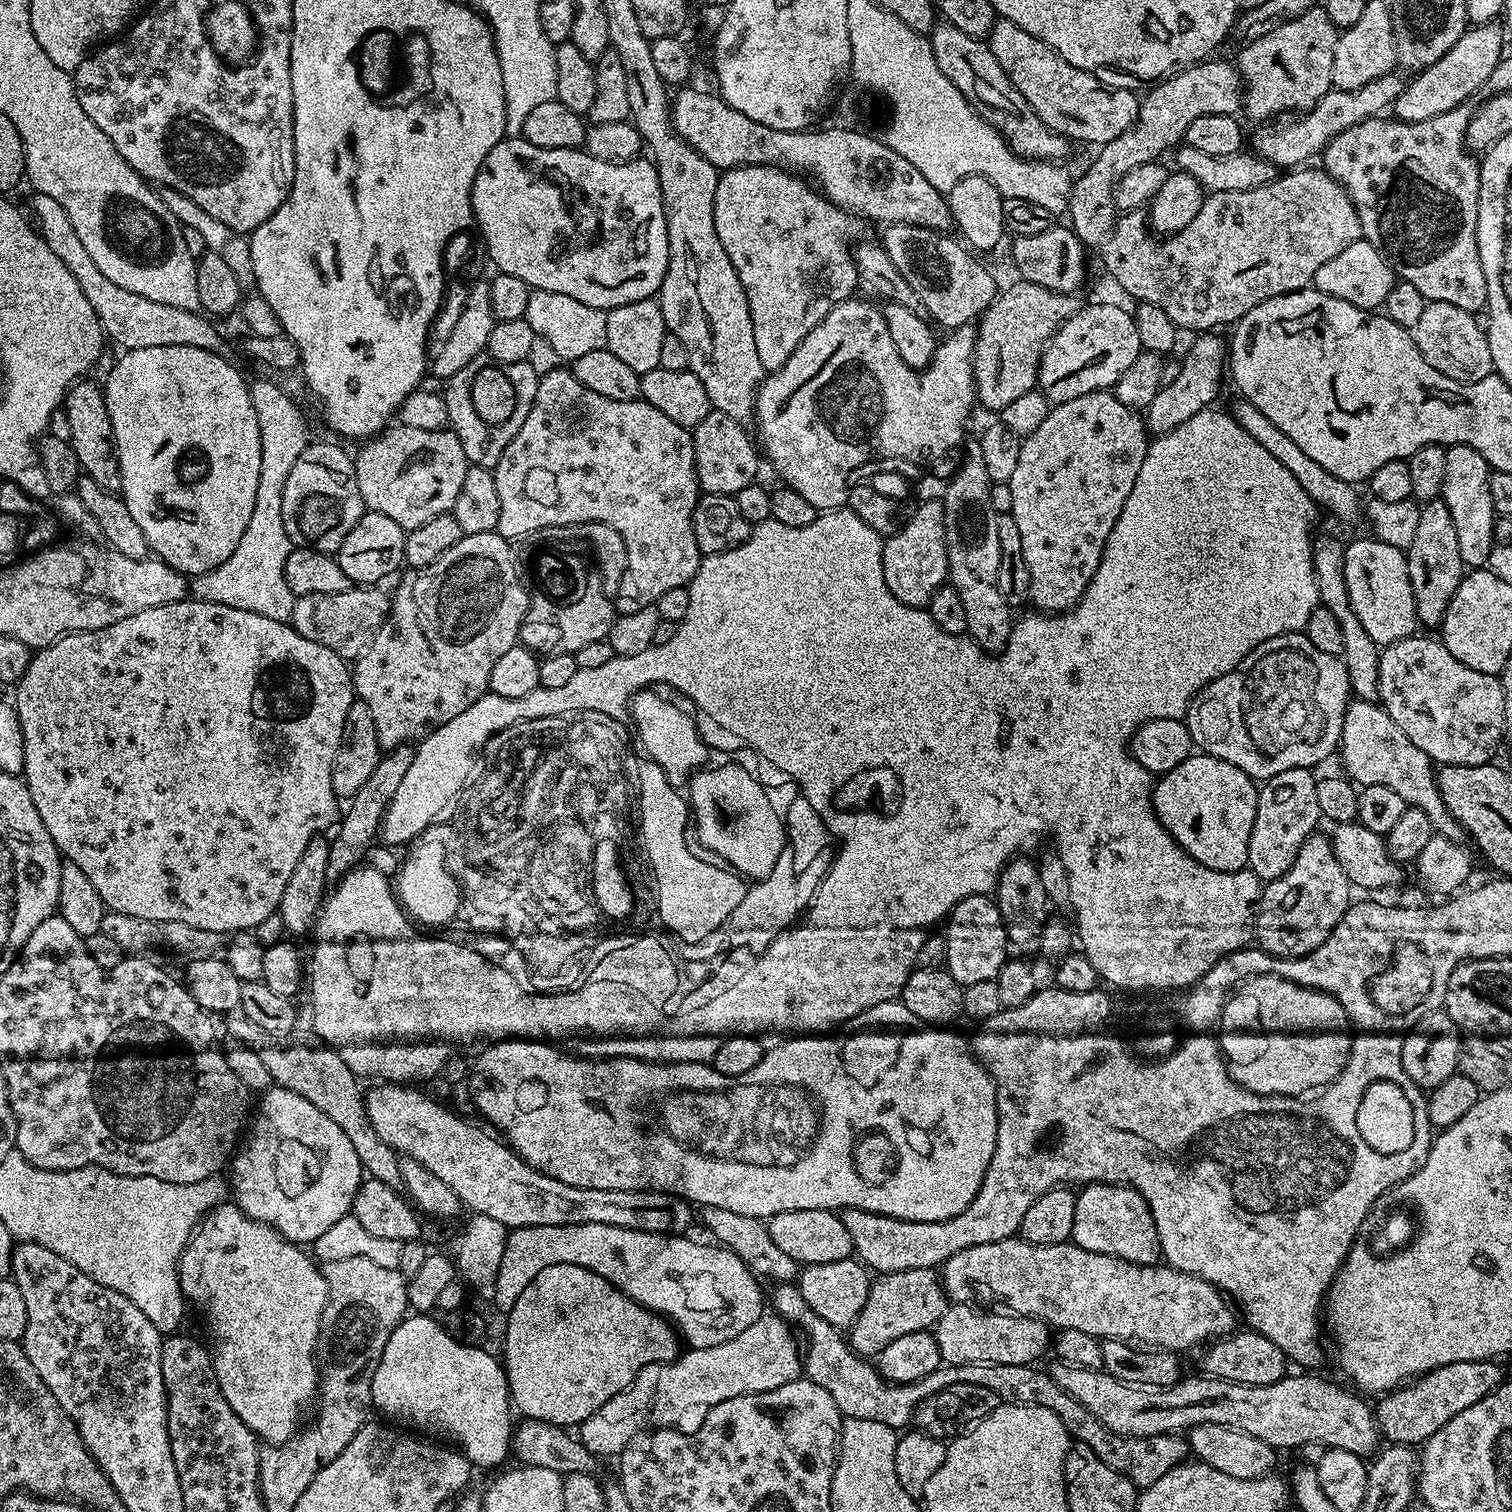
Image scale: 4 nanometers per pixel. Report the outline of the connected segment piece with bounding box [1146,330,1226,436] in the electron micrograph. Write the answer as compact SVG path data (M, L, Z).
M1215 331L1201 332L1182 356L1182 371L1171 386L1160 388L1146 410L1146 427L1149 433L1164 436L1170 430L1182 426L1186 418L1194 418L1204 408L1213 407L1220 392L1220 379L1226 376L1226 340Z

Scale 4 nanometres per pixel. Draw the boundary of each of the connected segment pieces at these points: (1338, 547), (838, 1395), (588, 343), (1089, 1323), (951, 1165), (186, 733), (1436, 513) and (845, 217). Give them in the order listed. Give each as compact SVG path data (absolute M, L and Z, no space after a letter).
M1317 535L1312 541L1312 573L1318 582L1320 604L1338 618L1338 626L1342 626L1342 646L1344 647L1343 662L1346 666L1348 681L1352 687L1352 696L1358 700L1379 701L1380 686L1378 684L1378 666L1380 665L1381 645L1366 634L1362 622L1358 622L1358 614L1350 604L1350 590L1346 588L1346 554L1345 541L1340 541L1336 536Z
M795 1283L778 1284L771 1289L770 1308L775 1315L788 1321L789 1325L800 1327L802 1337L802 1372L807 1380L822 1386L830 1398L834 1398L834 1406L838 1406L841 1417L862 1418L870 1422L882 1422L882 1426L890 1426L904 1430L913 1423L918 1409L925 1400L939 1397L943 1388L951 1389L958 1384L982 1386L996 1395L997 1401L1006 1404L1026 1406L1046 1406L1046 1410L1054 1410L1058 1418L1062 1418L1062 1426L1066 1426L1069 1437L1077 1444L1090 1446L1110 1470L1123 1472L1137 1490L1154 1486L1162 1474L1185 1463L1190 1451L1187 1439L1180 1434L1166 1436L1119 1436L1108 1428L1102 1427L1098 1418L1082 1406L1066 1390L1062 1390L1055 1379L1047 1372L1039 1372L1039 1367L1030 1364L957 1364L935 1368L926 1378L915 1380L909 1384L889 1384L875 1363L852 1351L849 1341L844 1340L841 1333L826 1318L818 1318L810 1306L806 1306L806 1298L802 1298L799 1287Z
M537 288L530 294L530 302L526 302L526 314L524 319L530 322L530 326L536 331L541 341L548 343L548 348L556 356L561 356L564 362L571 362L582 358L582 354L590 354L590 350L598 350L606 345L606 318L608 312L602 308L586 306L586 302L577 302L575 298L569 298L567 294L554 294L541 288Z
M1009 1238L986 1242L982 1246L970 1246L966 1250L958 1250L958 1254L942 1265L942 1283L945 1296L957 1304L999 1306L1018 1316L1032 1316L1042 1320L1056 1330L1073 1328L1104 1340L1139 1342L1149 1348L1160 1348L1164 1352L1177 1354L1185 1354L1191 1348L1199 1349L1209 1342L1223 1340L1238 1328L1237 1309L1215 1284L1160 1262L1131 1264L1113 1256L1082 1250L1071 1242L1031 1244L1019 1238Z
M887 1000L870 1010L866 1010L862 1014L858 1014L854 1019L849 1020L847 1024L843 1025L842 1030L837 1031L835 1034L796 1034L791 1038L781 1039L784 1041L777 1048L769 1047L765 1051L762 1062L758 1062L758 1066L754 1066L754 1070L749 1070L746 1074L738 1074L737 1076L723 1076L722 1074L718 1074L718 1070L708 1062L703 1064L691 1064L690 1062L682 1062L681 1064L657 1064L651 1060L635 1060L634 1058L626 1058L625 1056L614 1056L611 1058L585 1058L579 1054L567 1056L560 1049L563 1047L557 1046L552 1042L509 1038L489 1043L483 1049L485 1052L477 1058L476 1064L474 1060L474 1063L471 1065L470 1075L466 1081L466 1089L468 1088L469 1094L472 1095L473 1106L493 1124L491 1127L503 1137L513 1152L517 1152L531 1168L537 1168L539 1172L546 1174L550 1178L558 1178L558 1182L570 1182L570 1186L594 1186L598 1190L667 1192L669 1196L678 1196L680 1199L687 1200L696 1206L714 1206L722 1210L734 1210L734 1214L746 1214L759 1220L764 1220L774 1214L782 1214L786 1210L843 1210L845 1208L857 1208L858 1210L866 1210L874 1214L882 1214L883 1216L898 1218L899 1220L909 1220L910 1222L942 1222L943 1220L949 1220L958 1214L962 1214L966 1210L966 1206L970 1206L970 1202L974 1202L974 1198L982 1186L982 1178L990 1166L990 1158L994 1154L996 1135L998 1134L996 1087L992 1082L992 1076L989 1075L988 1071L977 1060L971 1050L969 1041L967 1039L963 1040L956 1032L948 1031L952 1030L944 1026L922 1024L918 1018L914 1018L914 1014L910 1014L910 1010L906 1010L904 1004L896 1000Z
M195 598L175 600L166 606L154 606L150 610L138 610L138 614L130 614L122 618L122 622L114 622L110 626L102 626L93 632L69 632L67 636L60 637L53 644L47 644L33 655L26 674L22 674L19 684L15 685L14 703L18 710L18 718L22 722L22 738L26 746L26 762L22 779L28 785L30 798L34 798L34 806L38 806L38 814L50 834L54 838L56 848L64 860L74 862L74 866L82 869L82 874L90 878L94 890L102 898L105 909L128 916L134 922L140 920L156 920L163 922L186 922L186 926L194 926L198 930L210 930L221 934L234 932L247 932L255 930L258 922L270 918L270 914L278 911L282 902L282 893L286 890L286 882L290 882L290 873L298 858L302 858L302 850L310 843L312 836L327 833L337 823L336 807L338 801L334 790L330 786L330 766L334 766L334 754L342 742L342 726L346 722L346 710L350 710L354 699L354 685L349 661L343 660L334 650L326 646L318 646L318 642L310 642L310 638L302 638L293 630L291 623L274 618L262 618L262 614L254 614L250 610L238 610L234 606L222 606L214 602L206 602Z
M1443 498L1432 500L1421 507L1414 542L1410 542L1406 555L1410 586L1414 590L1417 621L1423 627L1425 624L1426 627L1432 628L1428 630L1439 629L1444 621L1446 606L1450 606L1454 590L1458 590L1461 580L1466 575L1462 554L1458 554L1458 534L1454 530L1454 518L1450 518L1450 510Z
M743 164L741 168L730 168L720 172L720 181L714 190L714 230L718 234L718 242L722 242L722 250L730 258L738 278L742 282L742 290L748 299L750 306L750 318L752 319L752 329L754 330L754 347L758 350L758 362L762 362L765 373L776 372L798 350L802 338L830 314L834 305L840 304L843 300L849 299L852 292L858 288L858 277L856 275L856 265L853 263L853 249L848 244L848 239L856 232L857 221L843 208L832 204L824 197L807 179L801 178L797 173L789 172L787 168L775 168L772 164Z

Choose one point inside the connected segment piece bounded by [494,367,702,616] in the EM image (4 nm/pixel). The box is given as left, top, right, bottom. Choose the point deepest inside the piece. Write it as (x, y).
(578, 458)

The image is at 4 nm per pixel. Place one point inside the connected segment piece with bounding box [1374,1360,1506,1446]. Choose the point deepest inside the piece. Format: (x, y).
(1411, 1414)

